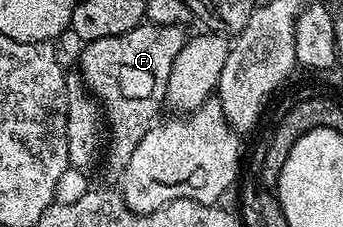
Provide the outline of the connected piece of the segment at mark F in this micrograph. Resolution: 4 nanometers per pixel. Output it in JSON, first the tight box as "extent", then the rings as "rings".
{"extent":[79,23,186,175],"rings":[[[141,23],[130,31],[122,31],[122,35],[110,35],[106,39],[94,39],[83,46],[80,53],[79,76],[89,93],[98,102],[103,116],[106,118],[106,129],[112,132],[112,138],[107,138],[108,169],[113,175],[123,173],[126,163],[130,163],[130,155],[134,155],[134,147],[146,135],[146,131],[157,124],[161,116],[160,108],[165,108],[168,98],[170,71],[174,67],[174,59],[178,59],[178,51],[186,42],[185,30],[179,25],[153,25]]]}

